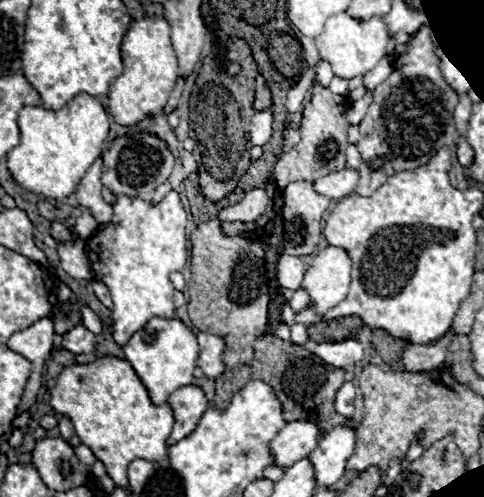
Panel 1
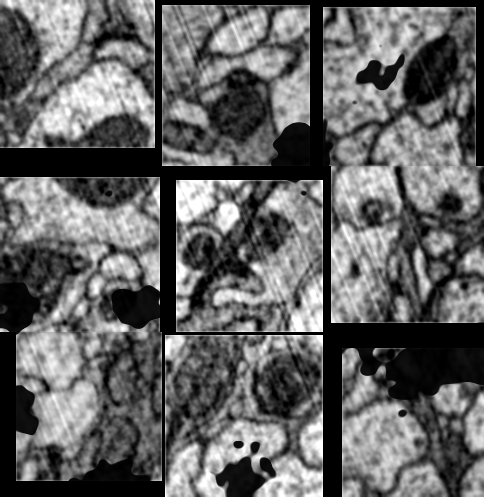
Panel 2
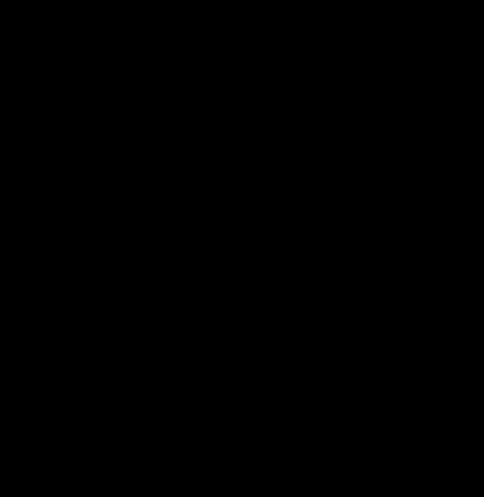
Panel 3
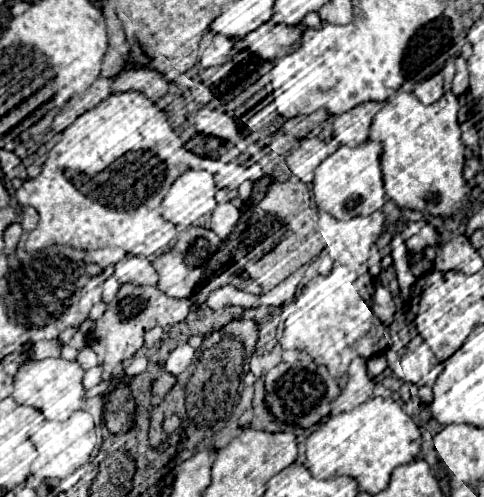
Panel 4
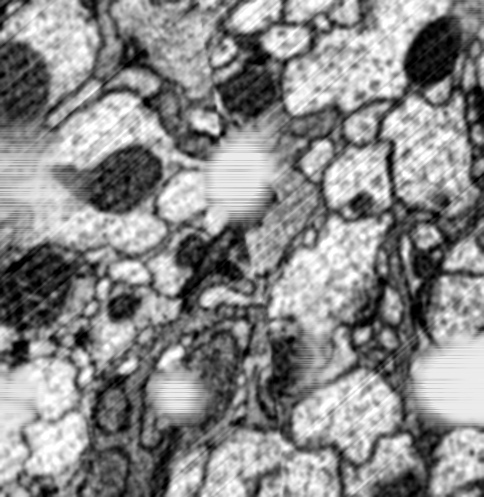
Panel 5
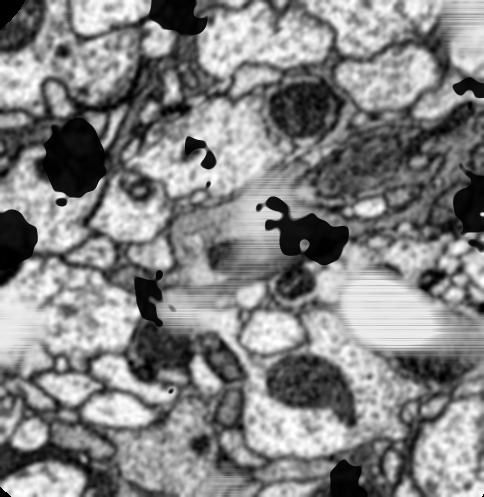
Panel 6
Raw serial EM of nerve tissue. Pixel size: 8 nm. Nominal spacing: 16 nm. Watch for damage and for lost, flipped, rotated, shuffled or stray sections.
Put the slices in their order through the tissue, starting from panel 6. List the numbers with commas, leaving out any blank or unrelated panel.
6, 2, 4, 5, 1

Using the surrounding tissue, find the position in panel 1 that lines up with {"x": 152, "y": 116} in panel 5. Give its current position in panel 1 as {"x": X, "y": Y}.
{"x": 397, "y": 330}

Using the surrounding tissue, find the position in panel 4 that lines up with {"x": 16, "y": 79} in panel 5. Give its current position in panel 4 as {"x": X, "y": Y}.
{"x": 24, "y": 79}

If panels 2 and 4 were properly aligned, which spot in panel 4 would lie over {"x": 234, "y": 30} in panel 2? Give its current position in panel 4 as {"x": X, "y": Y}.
{"x": 236, "y": 11}

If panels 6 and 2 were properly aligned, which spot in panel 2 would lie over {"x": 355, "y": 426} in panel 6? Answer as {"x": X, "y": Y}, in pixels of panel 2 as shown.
{"x": 43, "y": 141}

